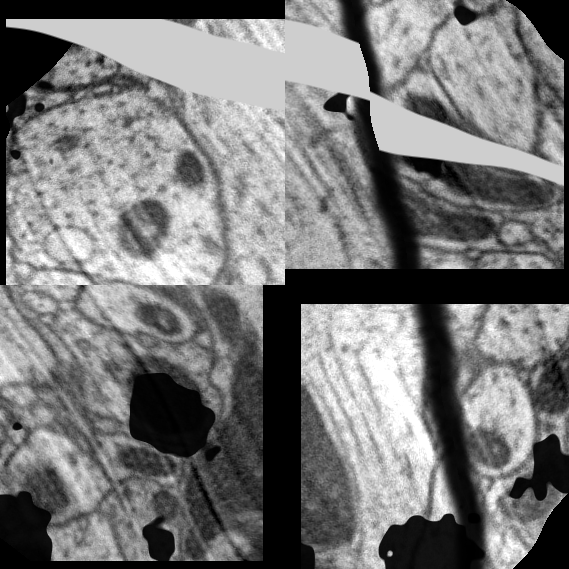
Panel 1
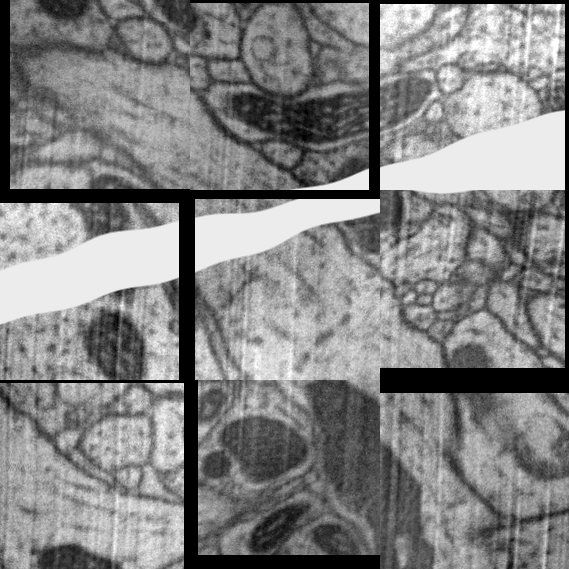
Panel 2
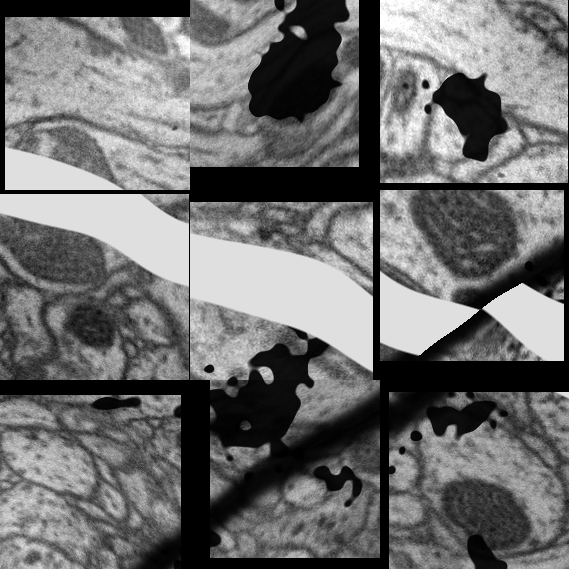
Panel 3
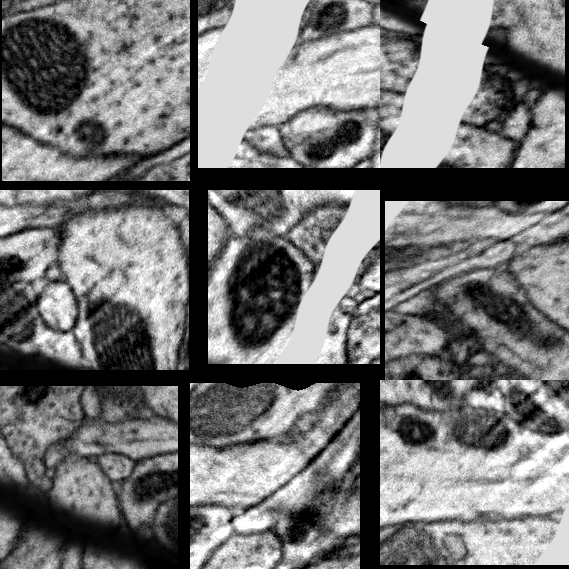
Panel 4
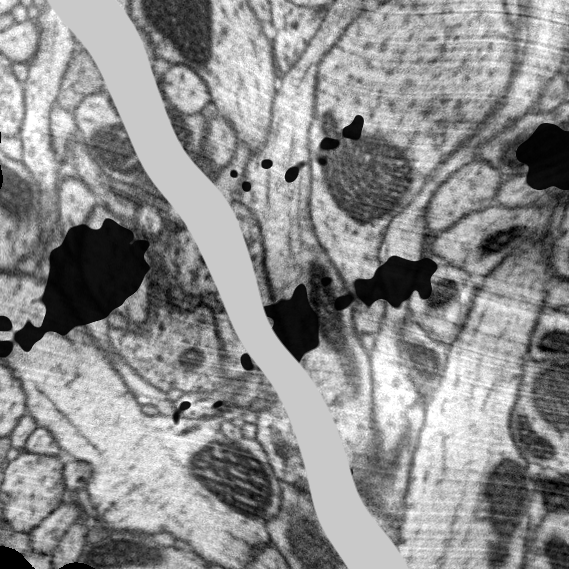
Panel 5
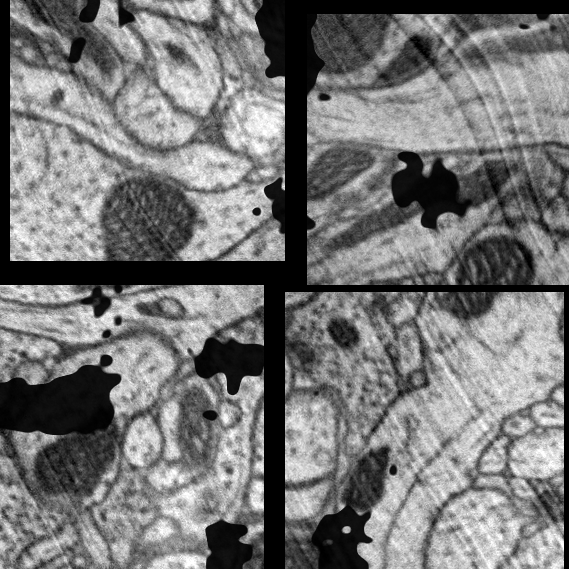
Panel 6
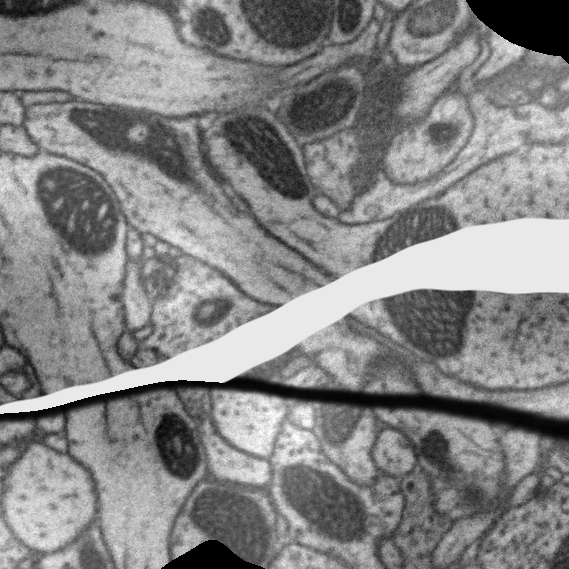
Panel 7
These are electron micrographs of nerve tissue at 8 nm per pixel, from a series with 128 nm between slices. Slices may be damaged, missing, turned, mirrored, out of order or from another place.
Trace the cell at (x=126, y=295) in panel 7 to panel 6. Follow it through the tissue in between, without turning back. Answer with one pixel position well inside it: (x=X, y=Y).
(x=410, y=348)

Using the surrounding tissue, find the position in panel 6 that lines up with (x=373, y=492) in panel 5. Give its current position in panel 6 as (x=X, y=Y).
(x=476, y=182)

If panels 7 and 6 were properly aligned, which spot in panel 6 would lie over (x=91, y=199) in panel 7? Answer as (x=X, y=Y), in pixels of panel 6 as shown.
(x=487, y=258)

